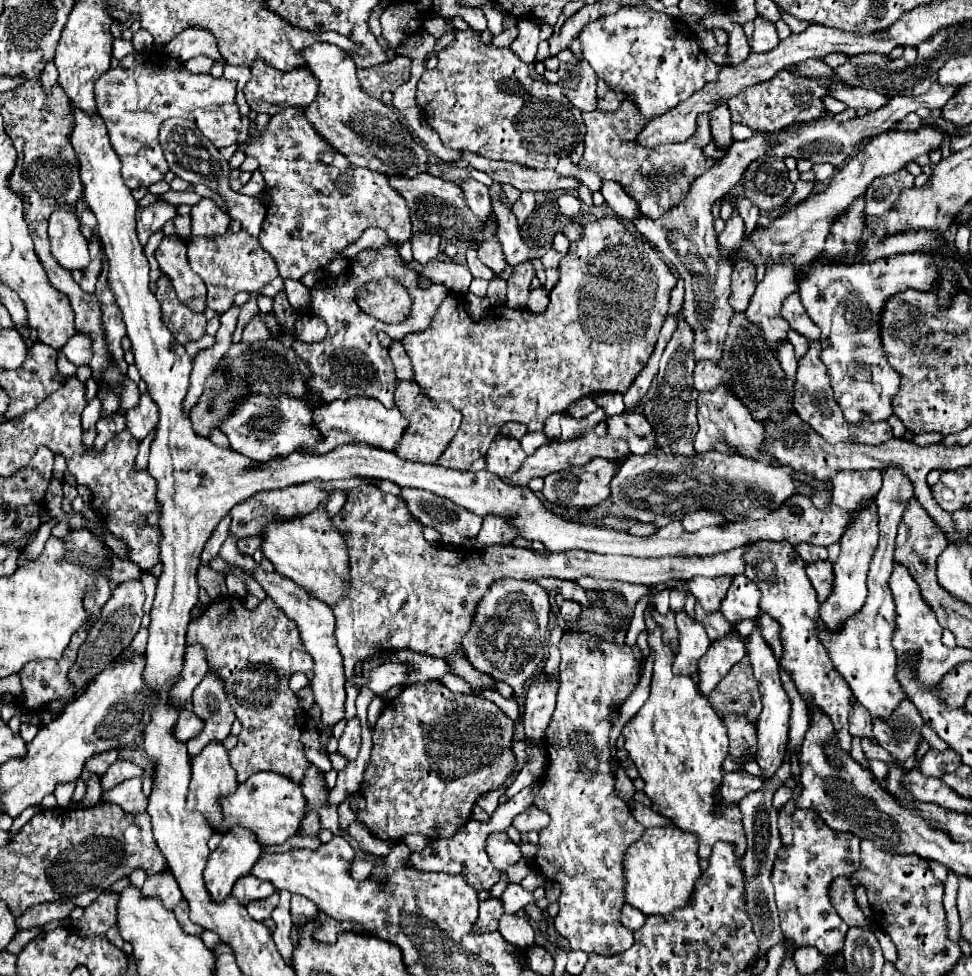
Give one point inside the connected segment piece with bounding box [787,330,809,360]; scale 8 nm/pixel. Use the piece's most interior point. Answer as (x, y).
(798, 340)

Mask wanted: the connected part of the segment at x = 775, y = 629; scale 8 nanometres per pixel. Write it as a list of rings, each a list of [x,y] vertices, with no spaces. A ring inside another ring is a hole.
[[[763,614],[763,618],[761,618],[761,626],[763,626],[763,638],[767,638],[767,642],[771,642],[775,658],[781,660],[783,644],[781,644],[781,638],[779,638],[779,622],[775,622],[771,616]]]

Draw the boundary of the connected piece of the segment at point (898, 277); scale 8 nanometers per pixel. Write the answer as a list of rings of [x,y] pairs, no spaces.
[[[903,254],[851,266],[807,264],[799,282],[799,296],[811,320],[821,328],[821,360],[827,366],[835,400],[847,422],[879,422],[893,414],[891,398],[899,392],[899,374],[885,360],[879,338],[879,314],[891,294],[905,288],[931,290],[937,276],[937,266],[929,254]]]

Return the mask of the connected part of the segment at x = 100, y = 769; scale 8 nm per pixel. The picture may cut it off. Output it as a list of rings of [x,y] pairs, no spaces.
[[[107,750],[103,754],[95,754],[85,762],[85,770],[89,770],[95,776],[103,776],[107,768],[117,760],[117,750]]]

